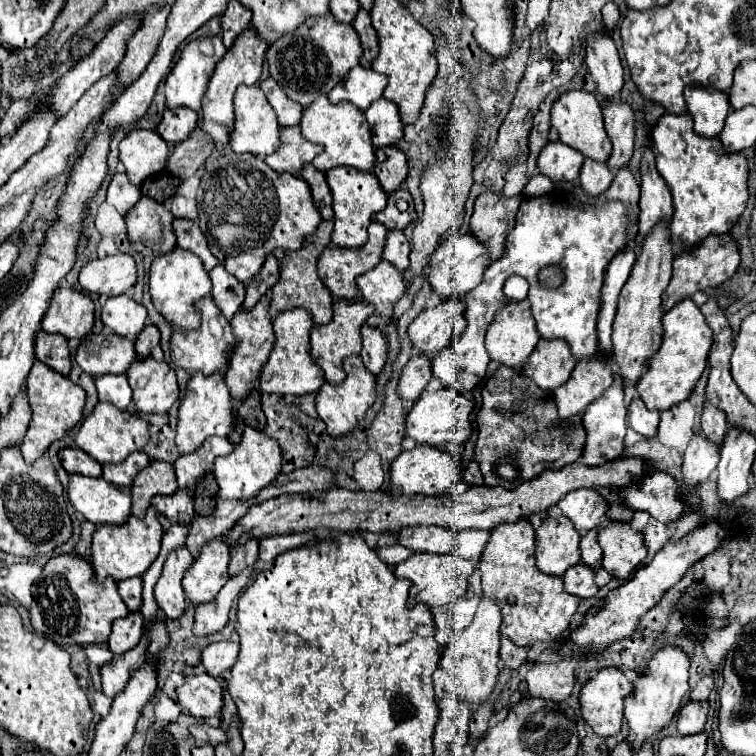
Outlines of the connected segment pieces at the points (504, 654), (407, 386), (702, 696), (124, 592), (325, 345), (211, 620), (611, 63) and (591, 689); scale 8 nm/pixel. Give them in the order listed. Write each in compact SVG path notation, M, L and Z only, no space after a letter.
M502 636L502 640L500 640L500 658L504 660L506 666L520 668L526 662L526 654L528 654L528 648L518 648L506 636Z
M412 356L410 362L402 368L400 380L398 380L398 396L406 402L418 400L424 386L430 382L432 370L430 360L426 356Z
M706 676L702 680L698 680L698 684L692 688L690 692L690 700L698 702L698 700L708 700L708 694L714 690L714 680L712 676Z
M128 578L126 582L118 582L118 590L120 590L120 596L122 596L122 600L130 612L140 610L142 578Z
M336 300L334 302L334 318L328 324L314 324L310 332L310 344L312 344L312 356L318 360L320 368L324 370L328 382L342 382L344 370L342 360L348 356L354 356L362 350L362 338L360 338L360 326L366 322L366 318L372 314L372 306L362 300Z
M252 566L250 570L242 570L240 574L232 576L232 578L224 584L224 588L216 594L214 602L196 606L194 634L198 634L198 636L208 636L208 634L214 634L214 632L218 632L220 628L226 626L230 606L232 606L232 602L238 598L242 586L246 586L246 582L250 580L252 572L254 572L254 566Z
M592 34L586 40L586 66L596 82L600 102L614 100L622 90L622 62L608 34Z
M602 668L598 672L592 672L588 682L582 686L578 700L580 700L580 712L582 718L592 726L592 730L598 736L616 736L622 726L624 716L624 698L634 690L634 686L628 682L628 678L618 668Z

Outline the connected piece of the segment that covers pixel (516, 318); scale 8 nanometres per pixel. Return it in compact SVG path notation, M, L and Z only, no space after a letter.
M508 298L506 306L496 312L494 322L486 330L486 350L488 350L490 358L508 368L514 368L514 370L520 370L526 364L526 360L528 360L530 352L534 350L534 346L538 344L538 340L540 340L540 334L536 330L536 322L532 318L528 300L516 302L516 300Z

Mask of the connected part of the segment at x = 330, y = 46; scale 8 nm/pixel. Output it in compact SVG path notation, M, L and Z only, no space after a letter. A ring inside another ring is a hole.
M360 8L352 26L336 22L332 14L308 18L298 28L298 32L284 34L284 38L268 46L266 56L270 64L270 76L292 100L296 100L302 106L308 106L318 96L328 94L354 66L358 66L360 56L362 56L360 64L368 68L378 54L378 38L376 38L376 30L370 24L370 14ZM360 40L362 40L362 46L360 46Z

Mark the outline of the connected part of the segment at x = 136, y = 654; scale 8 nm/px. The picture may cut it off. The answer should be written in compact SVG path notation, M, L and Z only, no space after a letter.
M144 628L142 642L138 642L138 646L134 646L134 650L128 650L128 654L122 654L122 658L114 656L112 662L108 662L100 668L102 692L108 698L114 698L116 694L120 694L120 690L126 686L132 670L142 664L144 654L148 650L148 640L150 640L150 636L146 636L146 628Z

